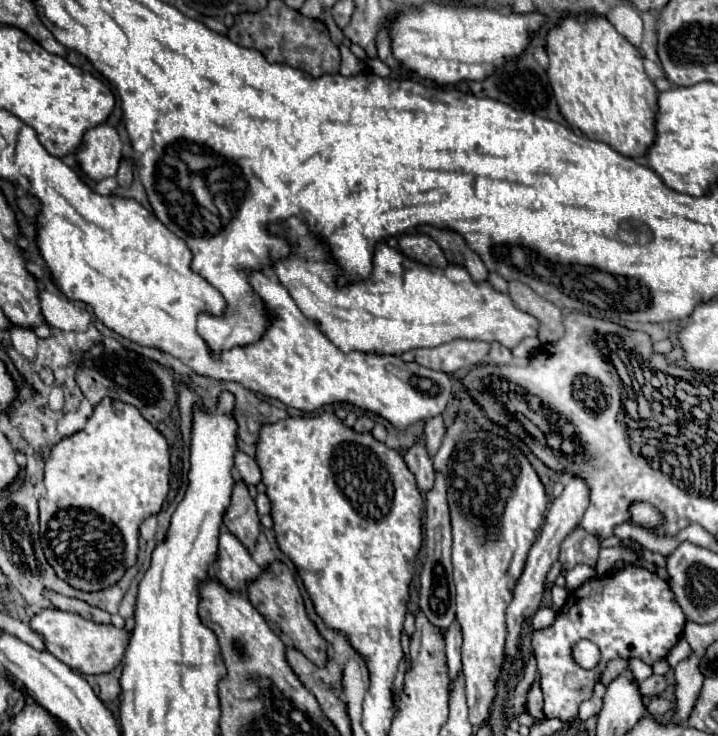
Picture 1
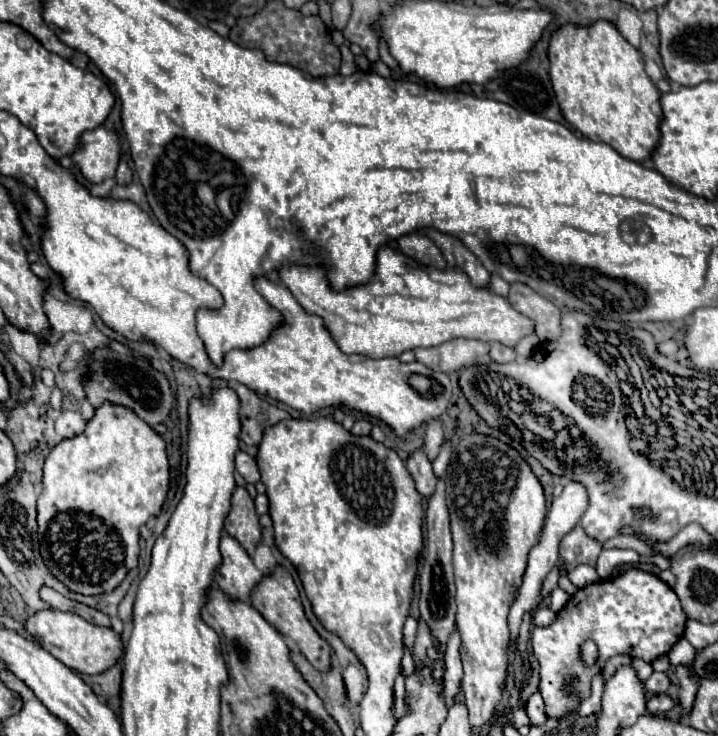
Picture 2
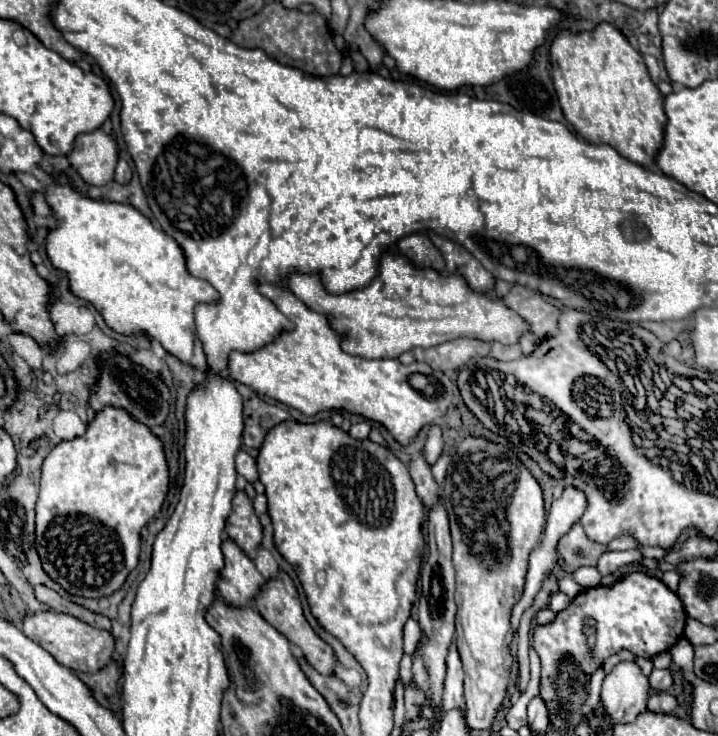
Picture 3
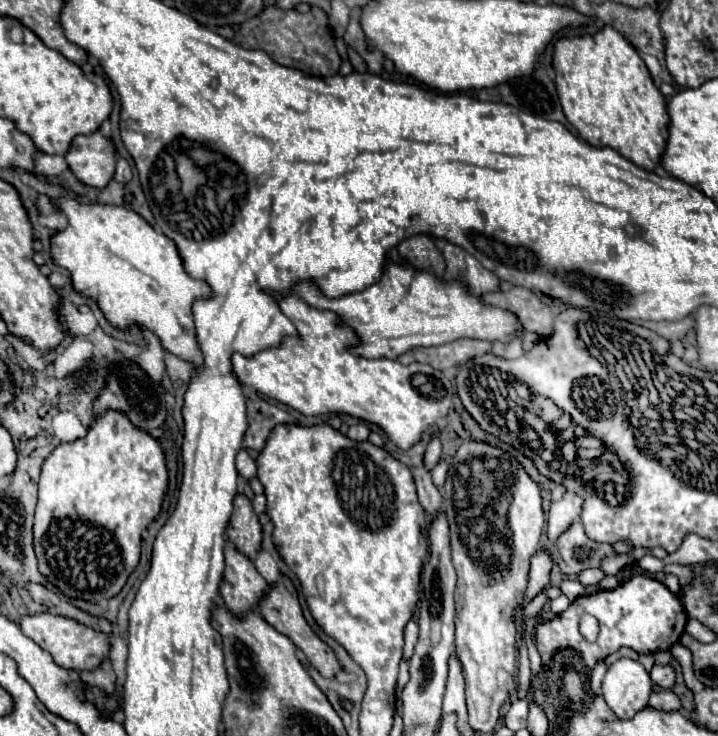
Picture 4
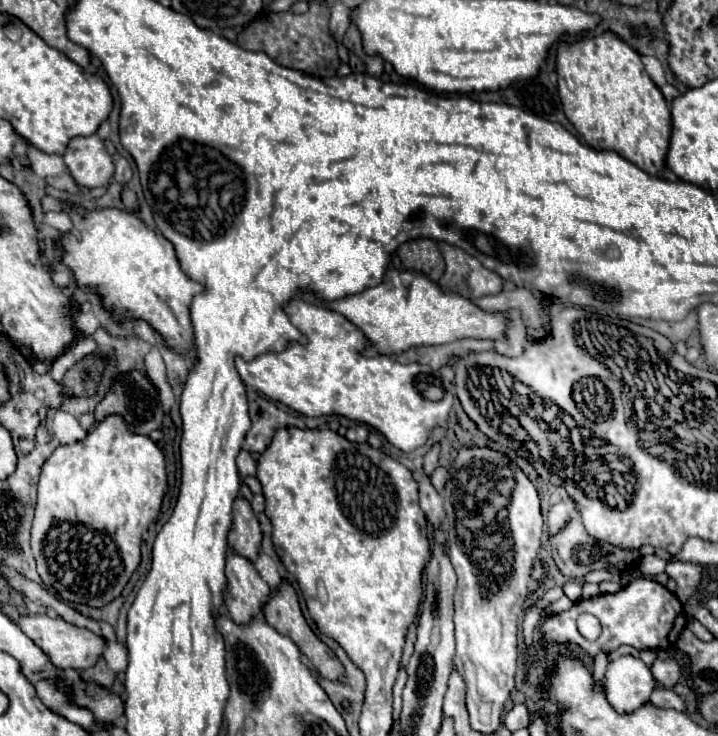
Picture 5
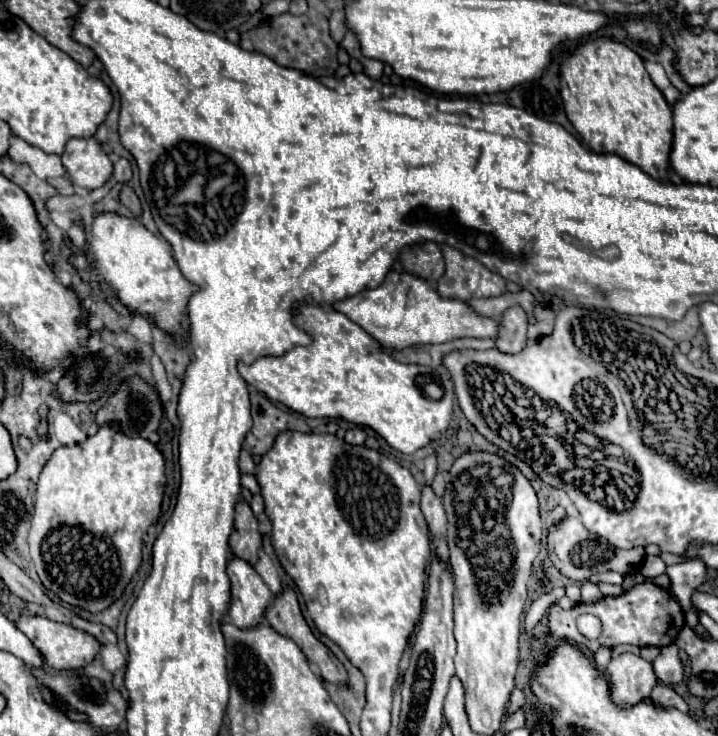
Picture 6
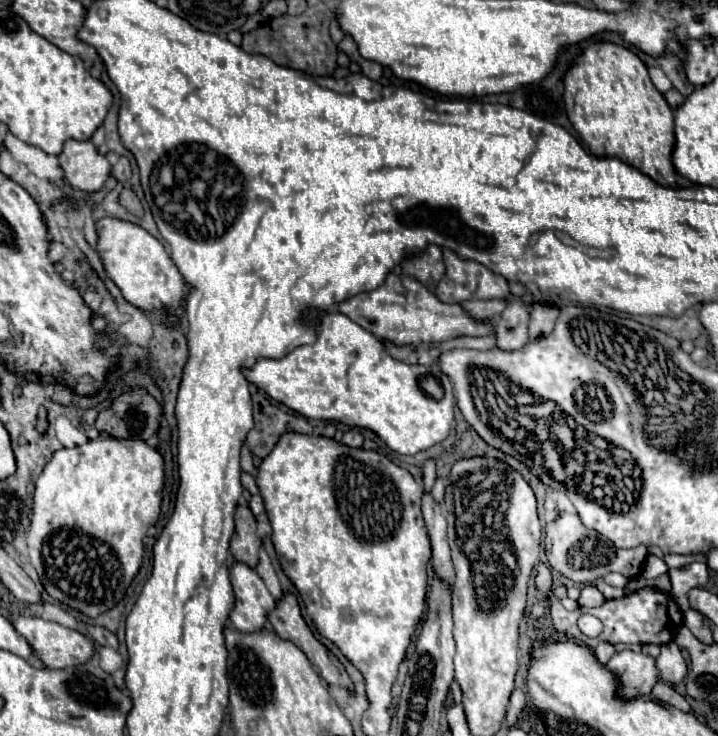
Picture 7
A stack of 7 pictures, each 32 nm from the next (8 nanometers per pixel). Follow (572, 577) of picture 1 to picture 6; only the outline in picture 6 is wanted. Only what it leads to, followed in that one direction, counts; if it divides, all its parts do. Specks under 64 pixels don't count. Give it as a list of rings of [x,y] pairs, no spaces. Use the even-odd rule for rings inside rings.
[[[602,572],[602,574],[592,574],[588,578],[590,582],[610,582],[610,584],[622,584],[622,574],[618,572]]]

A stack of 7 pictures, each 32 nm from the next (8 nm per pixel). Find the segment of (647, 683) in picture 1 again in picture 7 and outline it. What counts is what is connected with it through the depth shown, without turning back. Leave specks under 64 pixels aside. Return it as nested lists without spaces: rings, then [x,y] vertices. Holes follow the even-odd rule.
[[[670,642],[662,646],[660,656],[656,658],[656,668],[660,672],[660,680],[666,684],[678,684],[686,676],[686,662],[680,654],[680,648]]]

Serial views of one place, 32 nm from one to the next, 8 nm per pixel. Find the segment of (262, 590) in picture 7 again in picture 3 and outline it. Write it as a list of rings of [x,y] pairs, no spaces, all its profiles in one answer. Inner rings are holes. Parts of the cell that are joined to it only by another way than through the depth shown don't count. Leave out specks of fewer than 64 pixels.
[[[234,540],[222,542],[222,554],[224,568],[218,574],[218,592],[232,606],[246,606],[264,584],[264,576]]]

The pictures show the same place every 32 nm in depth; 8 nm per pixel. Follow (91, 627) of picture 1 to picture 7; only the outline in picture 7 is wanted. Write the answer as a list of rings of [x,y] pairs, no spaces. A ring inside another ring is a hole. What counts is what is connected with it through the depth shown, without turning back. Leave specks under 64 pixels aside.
[[[20,616],[14,620],[14,628],[28,640],[28,644],[34,648],[36,656],[44,662],[46,668],[56,668],[56,670],[70,668],[70,666],[76,668],[80,664],[86,664],[94,656],[94,650],[96,650],[96,644],[88,636],[84,636],[82,632],[66,628],[58,622],[44,620],[44,618]]]

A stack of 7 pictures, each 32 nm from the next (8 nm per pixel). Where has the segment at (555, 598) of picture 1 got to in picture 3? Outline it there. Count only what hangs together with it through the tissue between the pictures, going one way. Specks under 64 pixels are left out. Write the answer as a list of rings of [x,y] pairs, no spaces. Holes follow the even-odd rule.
[[[558,590],[550,597],[549,608],[557,614],[558,612],[566,609],[570,602],[571,600],[568,598],[568,596]]]

